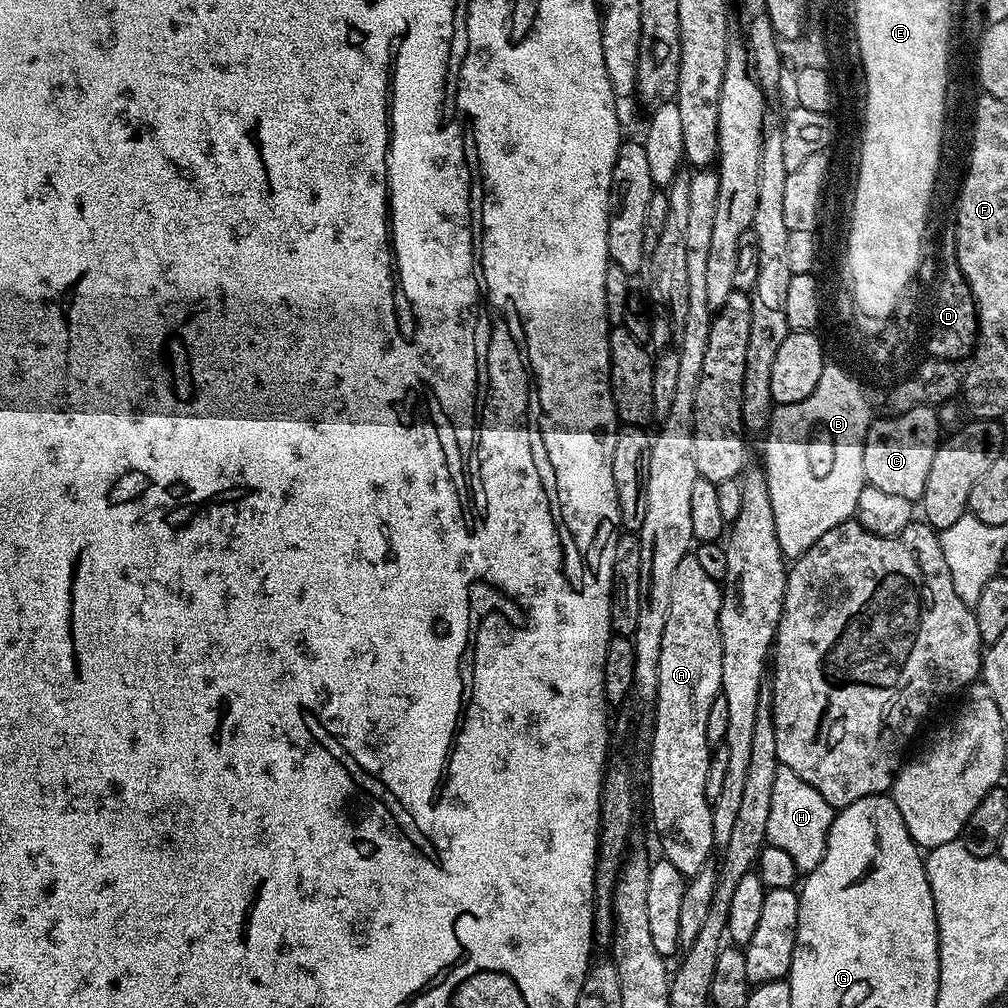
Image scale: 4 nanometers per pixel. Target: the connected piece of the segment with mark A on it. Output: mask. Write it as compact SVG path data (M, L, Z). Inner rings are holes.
M694 554L686 555L674 570L674 586L670 590L670 614L666 614L666 630L662 633L662 655L658 658L658 690L654 707L656 721L650 724L650 747L646 753L646 804L652 807L652 824L660 839L663 859L671 862L683 876L691 878L710 863L714 853L714 826L710 788L708 792L708 751L706 722L714 698L721 695L722 634L720 606L722 588Z

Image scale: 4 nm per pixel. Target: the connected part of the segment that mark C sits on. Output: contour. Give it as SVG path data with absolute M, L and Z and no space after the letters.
M919 404L904 413L888 414L885 420L873 419L868 426L862 450L862 466L865 481L871 487L883 490L885 494L894 494L901 498L919 501L922 490L926 490L926 477L930 474L930 465L934 462L936 449L942 443L940 436L940 420L936 417L937 409L930 404Z

